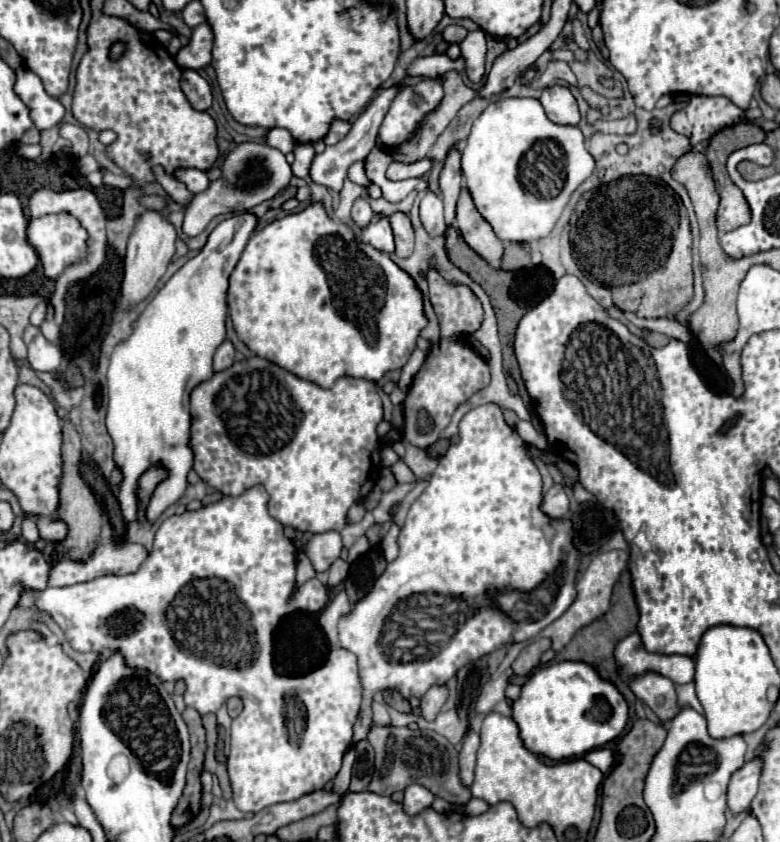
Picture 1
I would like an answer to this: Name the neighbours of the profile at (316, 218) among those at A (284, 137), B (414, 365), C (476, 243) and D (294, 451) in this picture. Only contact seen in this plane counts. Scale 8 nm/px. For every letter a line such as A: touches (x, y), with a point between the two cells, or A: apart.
A: apart
B: touches (407, 360)
C: apart
D: touches (310, 380)

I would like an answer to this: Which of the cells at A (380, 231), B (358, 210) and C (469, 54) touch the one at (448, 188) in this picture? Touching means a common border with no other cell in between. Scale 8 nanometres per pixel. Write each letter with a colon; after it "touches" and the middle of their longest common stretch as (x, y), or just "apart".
A: apart
B: apart
C: apart

